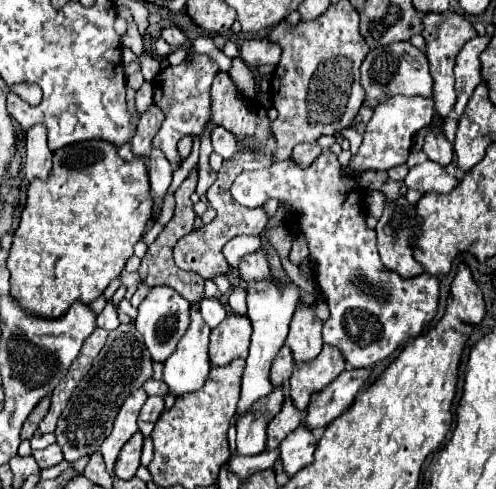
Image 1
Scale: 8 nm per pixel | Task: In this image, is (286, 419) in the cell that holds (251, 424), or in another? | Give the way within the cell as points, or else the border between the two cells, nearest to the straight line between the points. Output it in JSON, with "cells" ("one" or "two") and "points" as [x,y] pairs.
{"cells":"two","points":[[266,449],[267,428],[269,422],[273,418],[275,418],[277,414],[279,414],[287,396]]}

